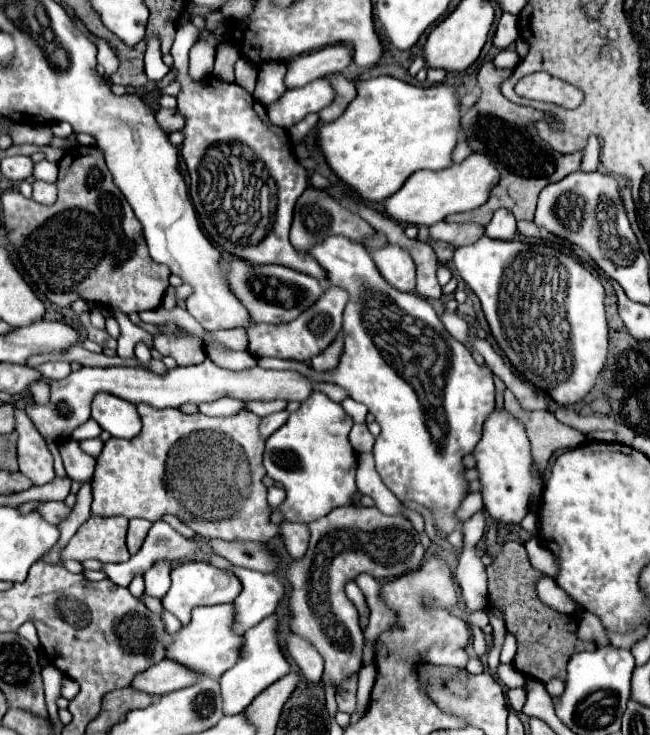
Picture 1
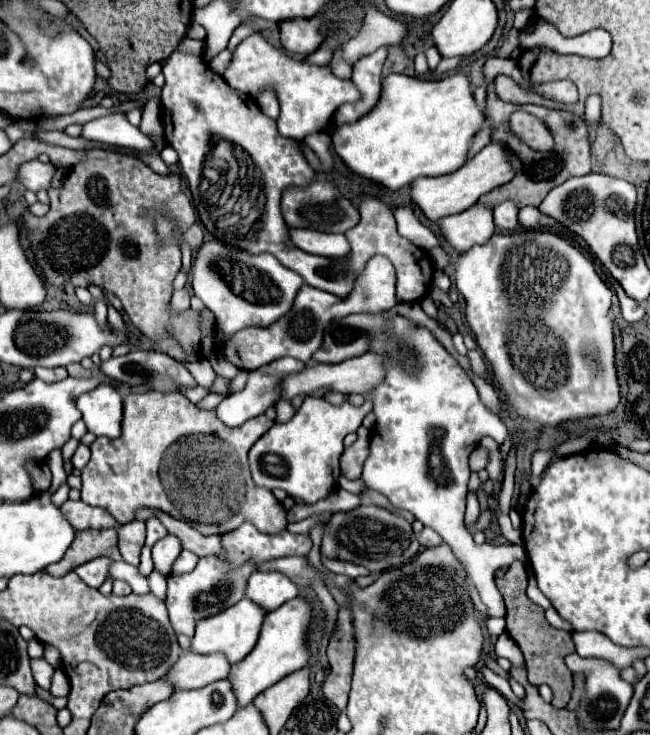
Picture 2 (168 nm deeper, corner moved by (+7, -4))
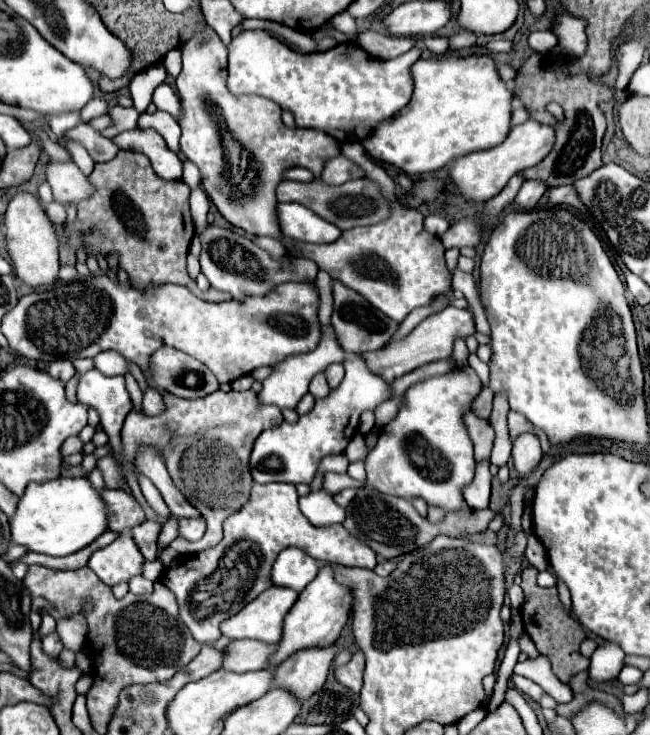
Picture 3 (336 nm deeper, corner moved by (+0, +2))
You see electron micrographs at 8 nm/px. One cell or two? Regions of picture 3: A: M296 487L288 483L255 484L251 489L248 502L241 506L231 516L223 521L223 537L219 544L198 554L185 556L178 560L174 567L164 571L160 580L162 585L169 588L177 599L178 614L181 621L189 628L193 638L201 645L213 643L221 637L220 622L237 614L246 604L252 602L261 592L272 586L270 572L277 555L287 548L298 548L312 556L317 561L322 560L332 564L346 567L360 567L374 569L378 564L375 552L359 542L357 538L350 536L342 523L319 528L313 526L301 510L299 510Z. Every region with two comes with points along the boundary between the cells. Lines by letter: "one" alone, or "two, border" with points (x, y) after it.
A: one

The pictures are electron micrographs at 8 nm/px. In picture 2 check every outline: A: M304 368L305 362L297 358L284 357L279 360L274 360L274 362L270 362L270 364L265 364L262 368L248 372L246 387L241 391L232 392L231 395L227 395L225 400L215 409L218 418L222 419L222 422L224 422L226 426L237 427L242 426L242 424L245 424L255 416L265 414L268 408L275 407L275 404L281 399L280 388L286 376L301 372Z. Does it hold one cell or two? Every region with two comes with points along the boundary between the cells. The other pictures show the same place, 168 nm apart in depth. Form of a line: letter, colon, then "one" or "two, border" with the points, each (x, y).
A: one

